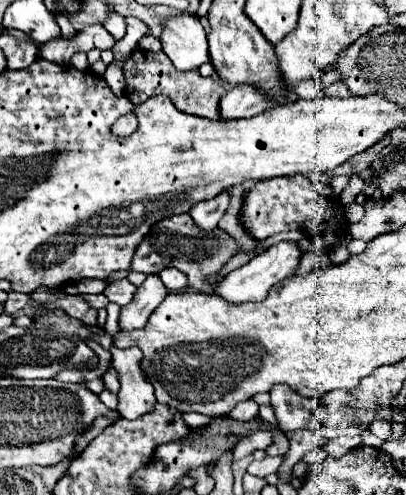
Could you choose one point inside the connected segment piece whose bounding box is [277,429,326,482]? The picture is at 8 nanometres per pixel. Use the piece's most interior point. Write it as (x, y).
(302, 441)

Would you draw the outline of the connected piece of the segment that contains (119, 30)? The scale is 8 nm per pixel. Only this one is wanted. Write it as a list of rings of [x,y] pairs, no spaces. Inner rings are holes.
[[[110,11],[110,15],[106,17],[104,27],[108,29],[108,33],[110,33],[116,41],[120,41],[120,39],[124,37],[124,33],[126,33],[126,23],[124,23],[124,21],[118,21],[118,15],[114,15],[114,11]]]

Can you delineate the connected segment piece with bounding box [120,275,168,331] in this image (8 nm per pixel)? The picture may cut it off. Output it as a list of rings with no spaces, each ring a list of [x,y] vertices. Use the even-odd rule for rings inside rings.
[[[148,275],[146,281],[134,293],[134,299],[122,307],[120,311],[120,327],[122,329],[138,329],[144,327],[150,313],[166,299],[168,291],[158,275]]]

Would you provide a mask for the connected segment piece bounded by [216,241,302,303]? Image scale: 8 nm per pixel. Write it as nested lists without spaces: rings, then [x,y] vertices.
[[[280,241],[272,247],[268,247],[266,251],[262,251],[260,255],[256,255],[252,261],[248,261],[244,267],[234,269],[232,273],[228,273],[218,289],[216,295],[224,297],[230,303],[244,303],[244,301],[262,301],[266,299],[270,287],[290,275],[294,275],[294,271],[298,269],[298,263],[302,261],[302,251],[298,247],[296,241]]]

